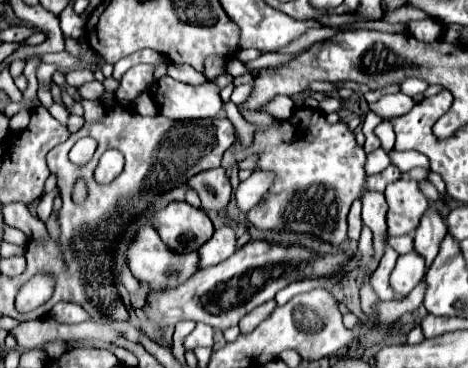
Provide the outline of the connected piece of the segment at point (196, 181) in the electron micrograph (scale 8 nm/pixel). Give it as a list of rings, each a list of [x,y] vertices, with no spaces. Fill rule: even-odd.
[[[223,167],[197,173],[187,181],[187,185],[197,191],[205,211],[221,211],[231,199],[231,183]]]

